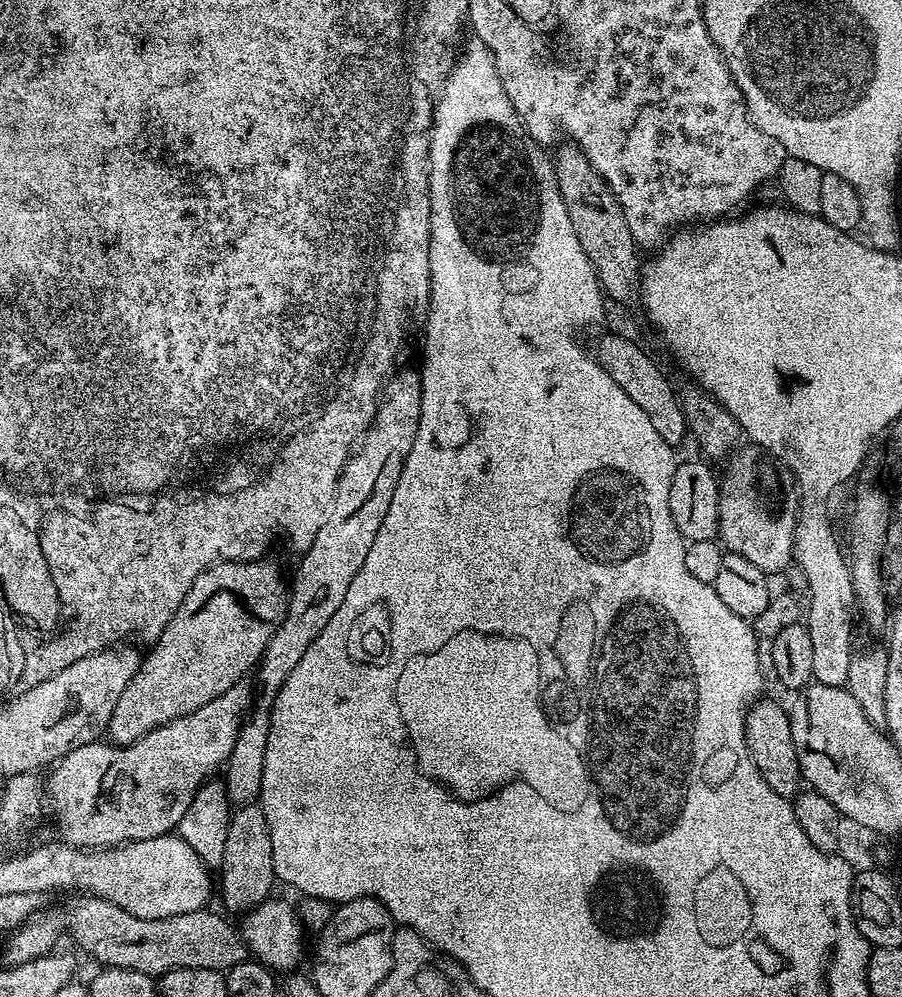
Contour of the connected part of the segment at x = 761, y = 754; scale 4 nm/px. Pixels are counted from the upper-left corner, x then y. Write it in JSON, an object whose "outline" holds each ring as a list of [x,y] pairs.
{"outline":[[[757,699],[744,714],[744,737],[748,747],[748,756],[756,764],[756,768],[766,778],[766,786],[779,796],[795,797],[801,791],[802,777],[798,750],[794,746],[792,718],[787,707],[784,708],[776,700]]]}

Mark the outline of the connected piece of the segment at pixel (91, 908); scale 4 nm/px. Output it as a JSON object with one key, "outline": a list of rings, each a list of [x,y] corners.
{"outline":[[[76,894],[72,901],[68,904],[68,932],[72,935],[72,940],[77,944],[77,949],[85,948],[94,959],[97,960],[97,965],[107,966],[110,968],[125,968],[126,970],[138,970],[142,974],[151,976],[153,978],[159,978],[164,973],[170,970],[178,970],[179,968],[189,968],[190,970],[218,970],[219,972],[227,973],[228,969],[238,966],[243,960],[249,959],[250,953],[248,946],[244,942],[243,936],[240,935],[237,925],[231,924],[227,920],[227,915],[219,916],[218,913],[212,912],[213,910],[201,910],[199,912],[191,912],[190,914],[178,914],[177,916],[171,916],[170,918],[154,918],[153,920],[147,920],[146,918],[138,918],[134,914],[130,914],[122,906],[118,906],[114,902],[104,900],[101,896],[94,896],[91,894]]]}

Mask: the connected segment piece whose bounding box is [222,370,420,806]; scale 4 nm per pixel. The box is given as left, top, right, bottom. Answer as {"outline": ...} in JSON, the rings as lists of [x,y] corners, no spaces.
{"outline":[[[419,371],[398,372],[385,383],[371,428],[344,463],[328,520],[322,530],[318,530],[312,545],[299,557],[300,565],[296,568],[296,581],[290,584],[284,620],[276,627],[260,658],[258,673],[264,689],[261,692],[259,689],[258,703],[240,728],[234,750],[222,772],[228,799],[233,805],[250,804],[259,797],[262,766],[266,766],[266,742],[272,725],[270,709],[276,695],[286,678],[290,678],[290,670],[298,666],[302,654],[310,650],[310,642],[322,634],[326,622],[330,622],[338,606],[342,606],[346,590],[350,590],[350,582],[354,582],[354,574],[362,570],[362,562],[366,562],[366,554],[370,554],[374,534],[378,534],[378,526],[382,526],[382,518],[386,518],[386,510],[390,510],[390,498],[394,498],[394,486],[398,486],[404,459],[414,444],[420,417]]]}

